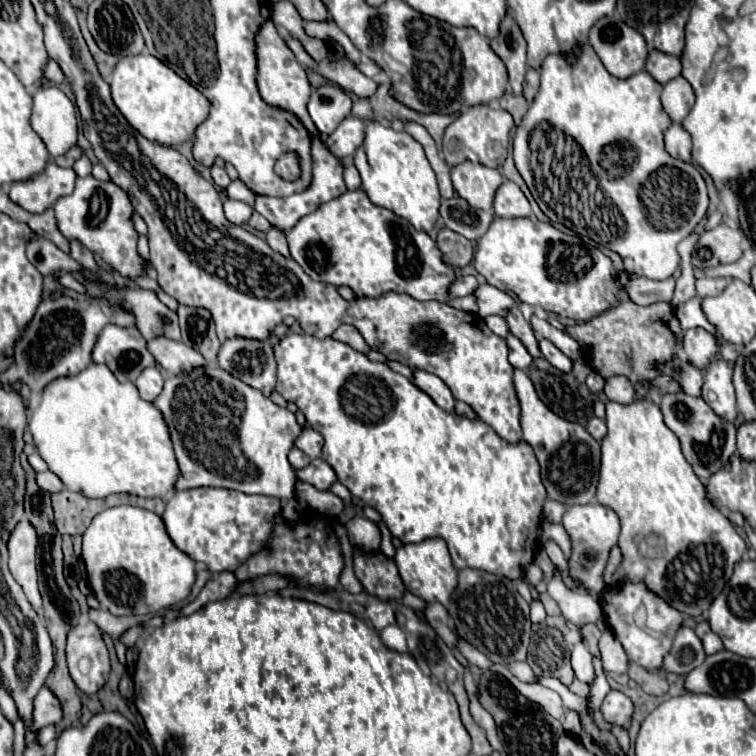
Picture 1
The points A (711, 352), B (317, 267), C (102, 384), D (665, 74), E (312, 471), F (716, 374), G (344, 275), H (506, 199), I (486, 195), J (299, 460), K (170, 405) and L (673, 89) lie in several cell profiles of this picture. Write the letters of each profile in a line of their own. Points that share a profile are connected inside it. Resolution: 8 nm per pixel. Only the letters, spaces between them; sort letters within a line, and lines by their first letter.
A
B G
C
D
E
F
H
I
J
K
L

